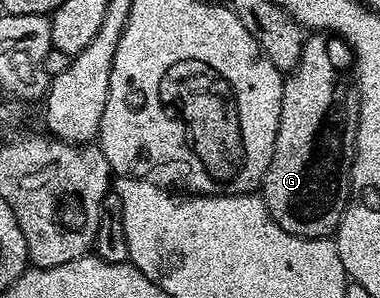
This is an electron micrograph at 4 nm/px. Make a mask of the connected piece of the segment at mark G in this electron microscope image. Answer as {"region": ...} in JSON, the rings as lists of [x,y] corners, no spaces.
{"region":[[[315,31],[303,42],[301,59],[295,69],[286,74],[283,83],[283,98],[281,99],[281,119],[277,139],[273,147],[273,159],[263,176],[261,196],[269,207],[269,215],[285,231],[289,231],[298,237],[326,237],[330,238],[338,230],[339,221],[343,218],[343,212],[347,206],[347,199],[351,196],[351,164],[355,161],[355,140],[359,134],[359,106],[361,94],[352,77],[353,54],[346,41],[338,35],[332,35],[327,31]]]}

